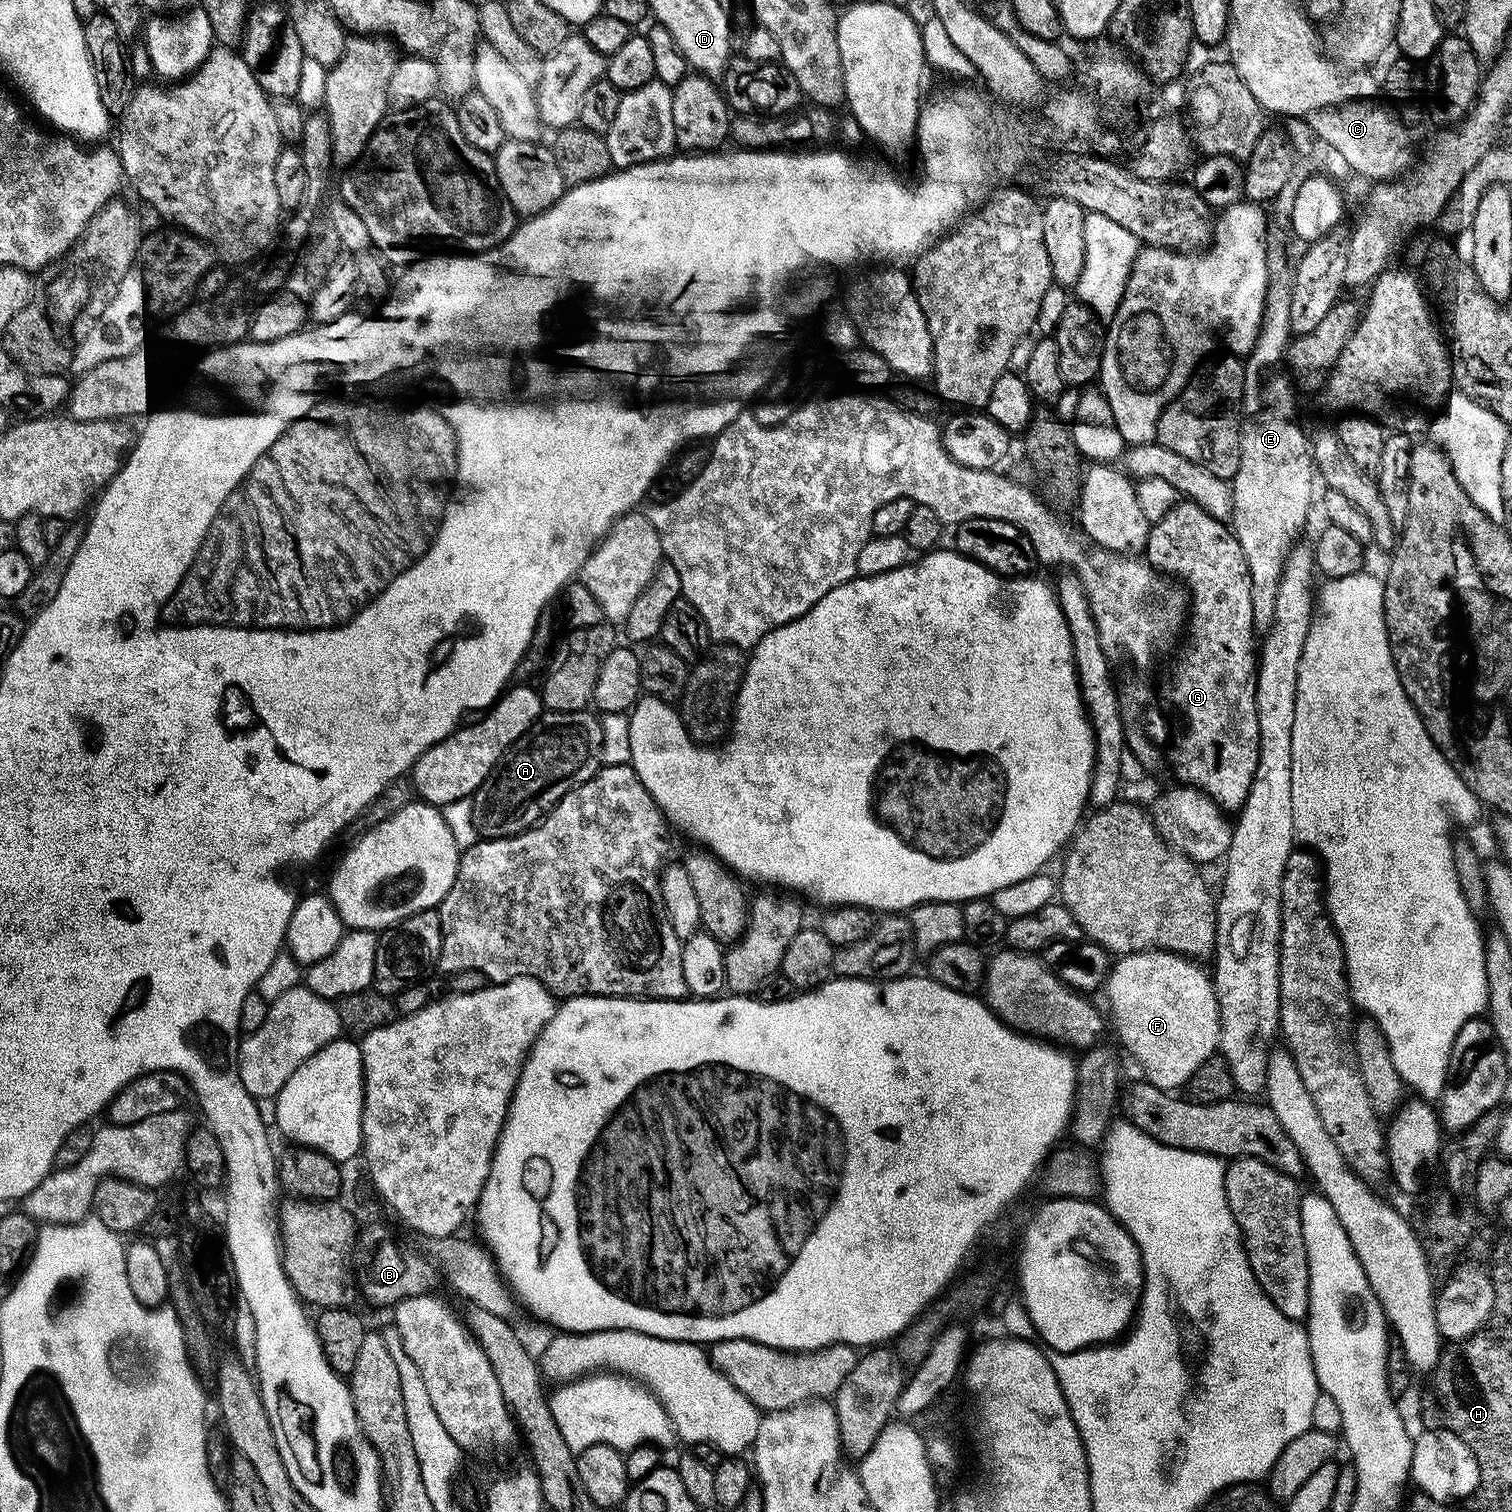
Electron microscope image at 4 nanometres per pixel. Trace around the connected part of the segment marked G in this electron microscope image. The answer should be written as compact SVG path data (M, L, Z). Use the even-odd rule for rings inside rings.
M1178 502L1173 506L1161 520L1155 521L1148 529L1148 547L1146 549L1146 559L1157 572L1168 578L1175 578L1183 584L1190 593L1190 615L1186 625L1186 640L1188 636L1188 645L1184 648L1184 653L1176 660L1176 669L1172 672L1172 681L1168 684L1164 696L1168 699L1168 704L1172 707L1172 749L1167 749L1166 764L1177 776L1181 785L1188 785L1192 788L1198 788L1205 792L1219 804L1220 808L1229 810L1240 810L1247 802L1247 796L1250 794L1251 784L1254 782L1255 772L1259 764L1259 722L1258 710L1256 709L1256 675L1258 665L1258 629L1254 622L1253 595L1251 593L1251 574L1246 562L1246 555L1242 552L1242 546L1239 545L1238 538L1233 530L1225 521L1214 518L1206 514L1195 502Z

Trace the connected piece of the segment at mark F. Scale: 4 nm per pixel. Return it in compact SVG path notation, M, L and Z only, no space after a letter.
M1144 951L1121 955L1111 965L1106 981L1108 1004L1116 1019L1120 1040L1144 1067L1143 1079L1165 1090L1180 1090L1207 1059L1220 1048L1220 1010L1216 1001L1213 977L1203 972L1195 959L1167 951Z

